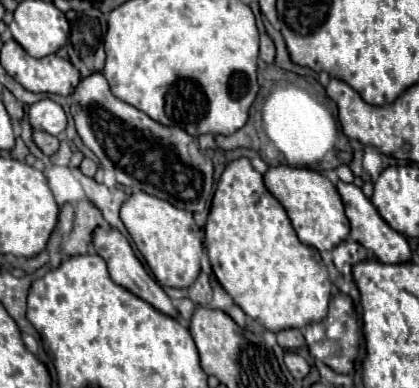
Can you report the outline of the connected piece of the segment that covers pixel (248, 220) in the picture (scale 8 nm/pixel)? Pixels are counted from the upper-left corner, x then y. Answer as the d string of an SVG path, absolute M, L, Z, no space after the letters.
M246 157L232 161L216 187L212 209L206 221L206 241L212 271L234 303L254 321L268 331L284 331L290 327L304 327L308 323L322 321L328 313L328 301L332 293L330 273L314 247L302 245L292 229L292 223L284 207L264 187L262 175L250 165Z

